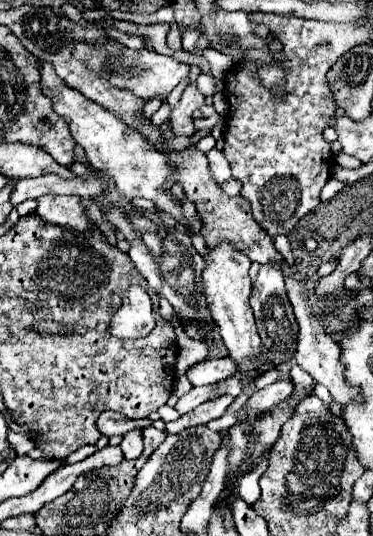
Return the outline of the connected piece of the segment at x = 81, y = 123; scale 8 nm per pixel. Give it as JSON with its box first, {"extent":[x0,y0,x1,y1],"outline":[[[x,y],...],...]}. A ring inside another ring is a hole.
{"extent":[40,62,188,224],"outline":[[[40,62],[40,86],[42,92],[52,100],[54,112],[58,116],[62,116],[76,140],[76,144],[80,144],[86,150],[86,158],[90,162],[90,166],[100,172],[104,178],[112,180],[120,194],[126,196],[128,200],[140,196],[140,198],[150,198],[156,202],[156,206],[164,212],[170,212],[178,222],[188,224],[188,220],[182,214],[182,202],[172,200],[168,194],[158,192],[164,178],[172,172],[172,166],[168,164],[168,160],[156,152],[154,148],[148,146],[146,138],[136,132],[126,128],[124,122],[118,122],[118,118],[114,118],[114,114],[108,114],[106,108],[98,106],[96,102],[90,102],[86,96],[78,94],[78,90],[68,88],[66,82],[62,82],[56,72],[54,66],[48,62]]]}

